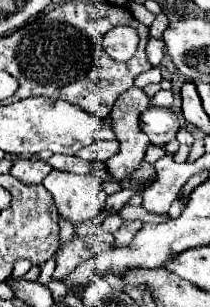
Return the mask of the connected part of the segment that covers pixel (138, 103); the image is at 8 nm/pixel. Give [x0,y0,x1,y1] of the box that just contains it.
[106,87,150,183]

